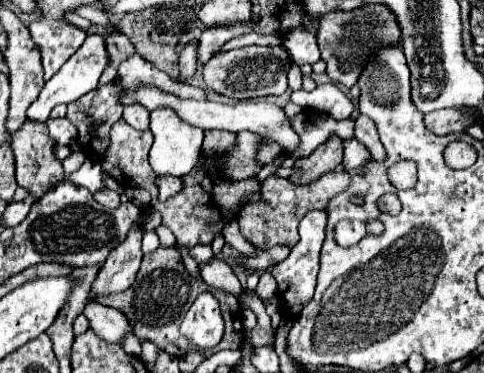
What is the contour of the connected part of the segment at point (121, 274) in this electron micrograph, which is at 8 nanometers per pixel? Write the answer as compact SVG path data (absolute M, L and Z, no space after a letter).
M136 227L136 229L128 231L126 239L108 253L108 257L92 285L90 299L106 295L106 293L124 291L134 283L134 277L136 277L136 273L140 269L140 261L142 261L140 241L142 241L142 227Z

